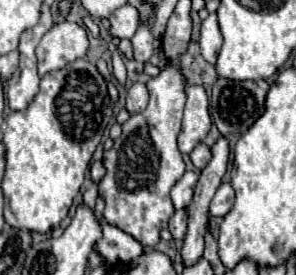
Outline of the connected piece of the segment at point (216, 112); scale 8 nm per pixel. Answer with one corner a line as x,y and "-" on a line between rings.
218,79
212,87
210,115
218,131
228,135
244,135
266,109
268,81
228,81

